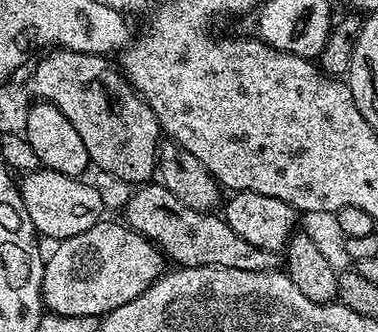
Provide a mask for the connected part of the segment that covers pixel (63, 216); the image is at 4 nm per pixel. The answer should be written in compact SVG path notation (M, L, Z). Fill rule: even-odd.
M44 168L30 170L22 178L25 178L19 182L22 202L31 224L42 239L60 240L79 236L79 232L87 232L87 228L102 221L106 213L103 200L99 200L99 192L95 192L92 181L63 176L63 172Z

